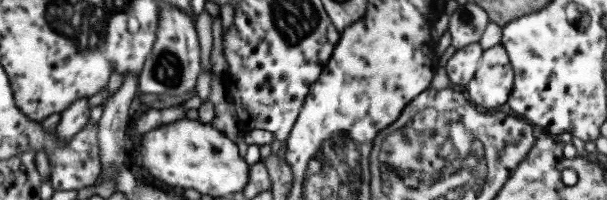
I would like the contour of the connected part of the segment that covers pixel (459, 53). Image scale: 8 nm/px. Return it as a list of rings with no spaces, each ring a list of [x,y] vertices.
[[[479,43],[468,44],[468,47],[458,49],[448,60],[445,70],[453,84],[467,85],[474,78],[478,64],[482,59],[483,49]]]

